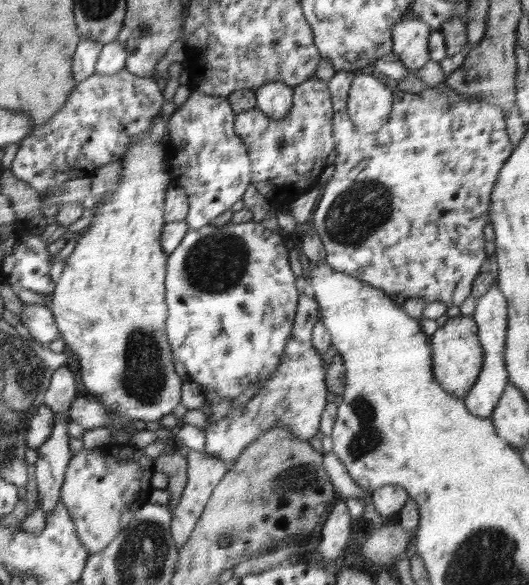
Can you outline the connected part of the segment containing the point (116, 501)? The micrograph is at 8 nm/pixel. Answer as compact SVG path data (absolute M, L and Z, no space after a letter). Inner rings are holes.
M110 443L91 450L83 448L76 454L73 453L60 489L60 499L72 517L81 545L89 554L103 551L120 531L127 527L133 514L148 502L154 490L151 483L154 472L154 461L149 459L144 449L131 446L129 443Z

